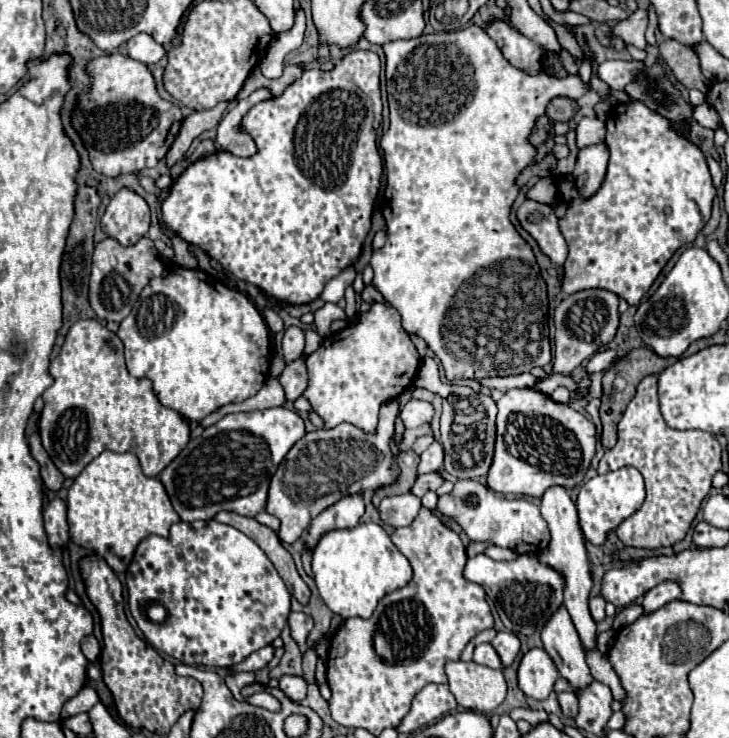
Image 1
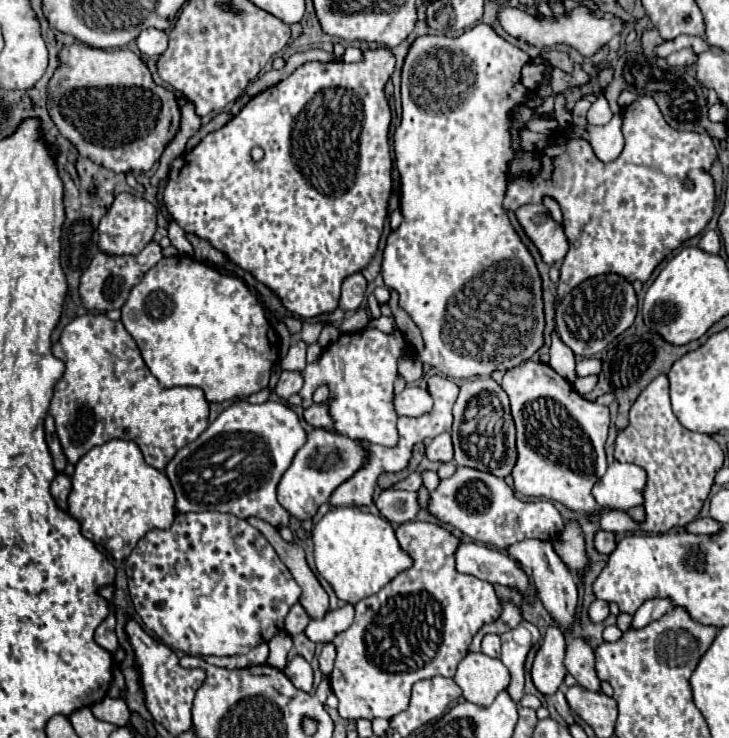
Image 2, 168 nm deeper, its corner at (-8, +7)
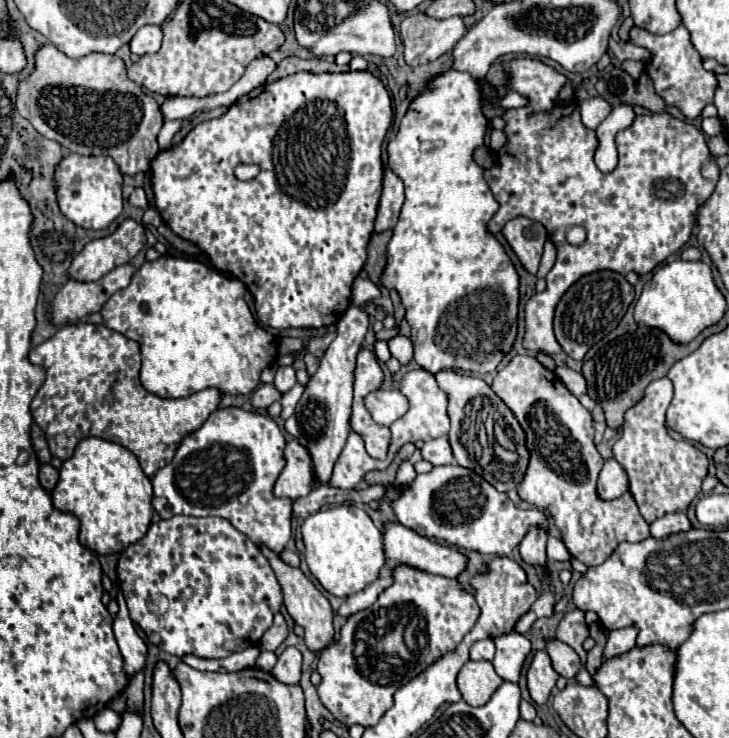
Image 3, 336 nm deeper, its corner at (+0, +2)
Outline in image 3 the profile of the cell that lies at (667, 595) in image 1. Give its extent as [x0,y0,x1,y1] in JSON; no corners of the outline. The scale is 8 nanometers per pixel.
[603,625,639,657]

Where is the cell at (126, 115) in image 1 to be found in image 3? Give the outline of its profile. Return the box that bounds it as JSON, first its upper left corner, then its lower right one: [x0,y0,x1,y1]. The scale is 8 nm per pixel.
[17,45,163,177]

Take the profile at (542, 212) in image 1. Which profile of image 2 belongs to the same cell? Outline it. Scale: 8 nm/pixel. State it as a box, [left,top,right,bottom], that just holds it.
[515,204,569,264]

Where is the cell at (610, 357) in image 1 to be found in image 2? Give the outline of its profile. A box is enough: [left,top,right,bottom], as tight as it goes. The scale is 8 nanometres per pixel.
[575,358,601,376]

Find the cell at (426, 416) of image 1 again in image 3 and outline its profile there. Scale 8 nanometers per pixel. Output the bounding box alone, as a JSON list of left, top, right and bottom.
[365,389,409,427]

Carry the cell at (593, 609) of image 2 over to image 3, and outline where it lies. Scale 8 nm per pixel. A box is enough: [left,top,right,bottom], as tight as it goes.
[559,609,589,663]

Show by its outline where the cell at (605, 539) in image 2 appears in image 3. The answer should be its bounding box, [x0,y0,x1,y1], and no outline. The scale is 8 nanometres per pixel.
[491,355,651,567]

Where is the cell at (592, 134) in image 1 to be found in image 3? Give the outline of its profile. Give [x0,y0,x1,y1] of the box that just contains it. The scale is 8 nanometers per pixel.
[581,97,611,129]

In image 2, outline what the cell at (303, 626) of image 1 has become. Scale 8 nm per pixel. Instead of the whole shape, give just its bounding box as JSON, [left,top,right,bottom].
[285,604,309,636]

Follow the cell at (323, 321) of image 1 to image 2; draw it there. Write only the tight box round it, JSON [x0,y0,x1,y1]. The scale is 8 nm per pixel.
[371,316,397,334]

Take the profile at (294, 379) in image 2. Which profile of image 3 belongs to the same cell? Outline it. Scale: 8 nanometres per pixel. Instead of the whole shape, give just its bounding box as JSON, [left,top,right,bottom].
[253,383,281,409]

